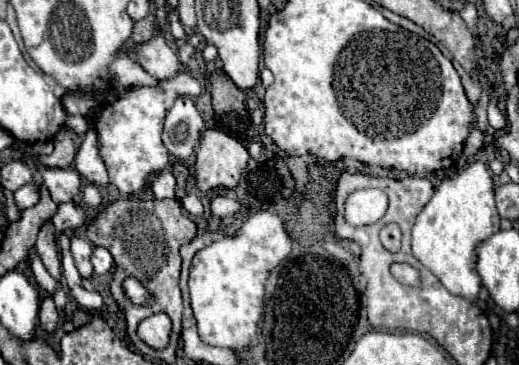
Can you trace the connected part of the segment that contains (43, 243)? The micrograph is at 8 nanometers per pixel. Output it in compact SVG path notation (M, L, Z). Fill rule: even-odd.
M45 222L41 226L41 232L39 232L37 242L35 242L35 250L41 256L41 260L45 262L49 274L55 280L61 280L61 256L59 256L59 250L57 250L55 230L53 230L51 222Z

